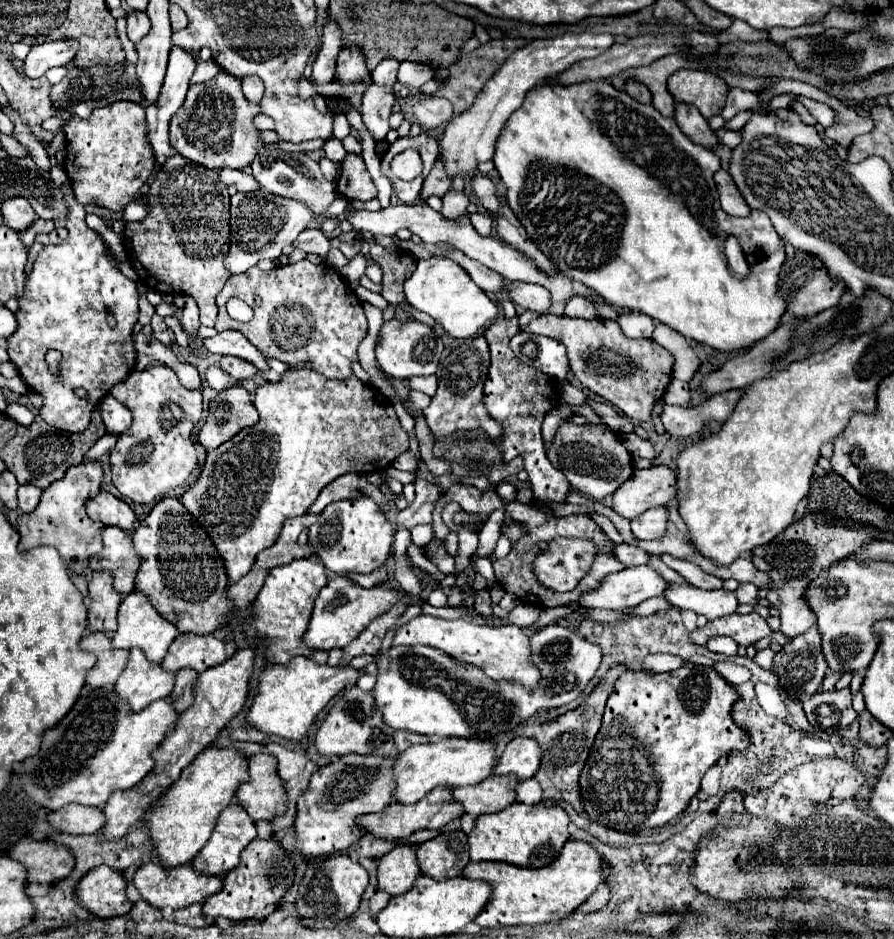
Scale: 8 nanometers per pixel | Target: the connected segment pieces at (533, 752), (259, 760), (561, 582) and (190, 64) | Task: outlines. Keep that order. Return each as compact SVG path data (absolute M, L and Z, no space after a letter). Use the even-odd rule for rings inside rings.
M516 737L502 751L494 773L496 775L516 773L520 781L524 781L538 771L540 761L542 761L540 745L530 737Z
M252 755L248 761L250 767L250 781L242 783L236 801L248 811L254 821L266 819L272 821L286 813L288 797L284 789L284 781L278 777L276 771L276 757L272 755Z
M556 537L546 551L538 551L532 571L544 587L552 591L572 591L590 571L598 547L590 539Z
M174 47L170 51L170 61L168 61L168 71L166 71L166 77L164 77L164 85L162 85L162 91L158 95L158 99L146 107L146 127L148 127L148 141L152 145L152 151L154 151L154 159L158 165L162 165L168 155L170 155L170 139L168 139L168 127L170 127L170 119L174 117L174 113L182 107L184 99L186 99L186 93L188 93L188 85L190 85L190 77L196 69L196 59L186 53L184 49L180 47Z

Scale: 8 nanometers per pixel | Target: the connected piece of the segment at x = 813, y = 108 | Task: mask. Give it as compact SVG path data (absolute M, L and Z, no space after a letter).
M798 97L798 101L812 113L812 117L823 127L827 128L828 125L834 123L834 111L828 105L812 101L812 99L806 99L806 97Z

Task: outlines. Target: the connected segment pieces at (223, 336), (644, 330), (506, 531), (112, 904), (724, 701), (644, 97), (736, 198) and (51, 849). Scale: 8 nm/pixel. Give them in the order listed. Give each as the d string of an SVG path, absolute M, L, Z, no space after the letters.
M222 331L216 333L210 339L204 339L204 347L210 353L218 353L218 355L234 355L234 357L242 357L248 359L250 363L254 363L258 367L258 371L266 371L266 357L254 347L250 345L250 341L238 333L238 331Z
M622 311L618 315L616 323L624 331L624 335L630 337L630 339L634 339L634 337L652 337L652 331L656 327L656 323L648 315L634 313L634 311Z
M502 523L502 527L500 527L500 535L506 535L508 539L510 539L510 543L512 543L512 547L518 543L518 539L520 537L524 537L528 531L520 525L520 523L512 523L512 525L506 525L506 523Z
M108 865L94 867L78 883L76 899L100 919L126 915L134 903L126 897L126 879Z
M686 663L676 673L624 673L608 697L602 727L590 751L590 763L580 775L580 797L586 815L616 831L648 831L666 825L680 815L700 789L704 773L720 757L748 747L748 735L732 721L732 705L738 693L714 669Z
M626 81L626 93L632 99L636 99L638 103L652 103L652 95L650 95L648 87L638 83L638 81Z
M720 169L720 171L716 171L714 181L716 181L718 193L720 193L722 209L724 209L728 215L746 217L746 215L750 213L750 207L748 207L748 203L744 201L742 193L738 191L738 187L736 187L732 175L730 175L726 169Z
M24 839L12 847L10 857L28 867L28 881L34 883L62 881L76 865L74 855L54 841Z

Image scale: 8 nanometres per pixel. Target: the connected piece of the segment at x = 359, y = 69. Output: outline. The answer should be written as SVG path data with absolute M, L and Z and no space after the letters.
M348 43L340 51L336 63L336 77L342 85L350 85L354 81L364 81L366 85L370 85L370 71L366 69L366 59L358 45Z

